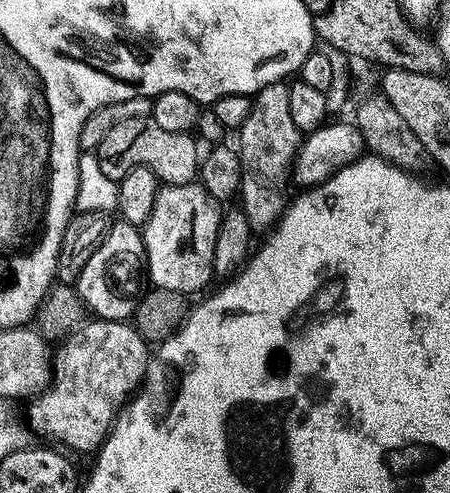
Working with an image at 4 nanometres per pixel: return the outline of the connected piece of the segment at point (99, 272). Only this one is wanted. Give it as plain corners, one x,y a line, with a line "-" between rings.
116,221
108,226
99,248
93,257
89,257
85,269
81,269
77,290
92,316
127,321
134,316
145,294
143,283
147,282
147,250
143,244
142,230
132,223

